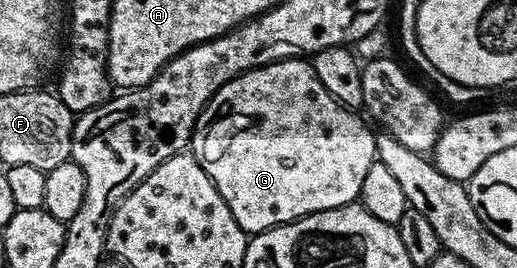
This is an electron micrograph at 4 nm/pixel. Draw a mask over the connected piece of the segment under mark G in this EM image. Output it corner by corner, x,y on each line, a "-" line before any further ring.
286,58
268,66
253,68
225,83
207,101
207,107
195,121
195,131
191,133
189,150
201,164
201,168
209,176
209,180
213,180
217,192
221,192
225,204
229,204
229,212
233,212
233,220
237,220
237,224
241,224
241,228
247,231
248,235
254,236
265,230
272,230
275,226
284,226
286,222
296,222
298,218
303,218
307,214
316,214
338,206
350,206
358,199
361,183
365,180
365,172
369,172
369,168
377,161
375,134
373,130
370,130
372,127
366,121
363,123
358,118
359,116
356,111
347,109
337,100
333,100
333,96
329,96
329,92
325,92
325,87
321,84
321,80
317,80
310,61
303,58

